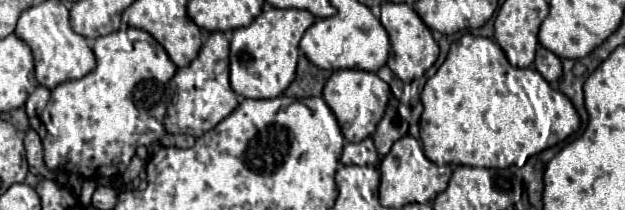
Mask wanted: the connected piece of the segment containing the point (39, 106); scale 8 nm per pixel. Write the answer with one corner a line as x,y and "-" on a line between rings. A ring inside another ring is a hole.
38,85
36,91
26,101
26,113
28,113
28,117
40,117
42,111
44,111
44,107
46,107
46,103
48,103
48,99
50,99
50,89

